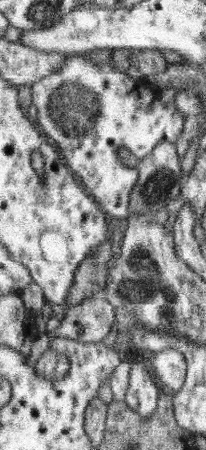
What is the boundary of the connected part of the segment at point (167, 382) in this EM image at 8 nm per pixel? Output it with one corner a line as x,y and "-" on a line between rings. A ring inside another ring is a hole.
178,350
156,352
145,363
150,365
151,373
163,389
175,393
184,387
188,370
188,357
184,353

